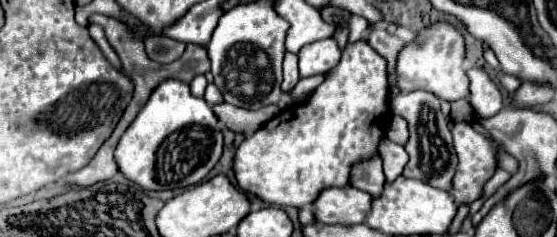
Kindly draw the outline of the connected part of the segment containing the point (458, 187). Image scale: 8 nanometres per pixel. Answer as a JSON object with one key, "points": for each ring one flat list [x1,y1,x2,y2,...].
{"points":[[455,122,451,132,455,152,459,156,451,194,457,204,471,204,481,196,483,184,495,172,497,142,487,140,483,134,475,132,467,122]]}

